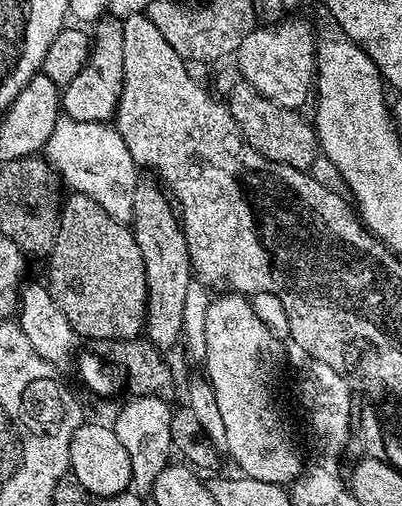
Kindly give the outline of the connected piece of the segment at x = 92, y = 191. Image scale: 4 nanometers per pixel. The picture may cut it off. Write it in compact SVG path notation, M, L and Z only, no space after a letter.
M67 116L56 120L56 127L46 147L46 158L55 173L68 184L68 190L90 196L114 220L128 224L134 216L134 192L138 181L138 167L126 148L126 140L116 131L115 125L107 122L79 122Z

